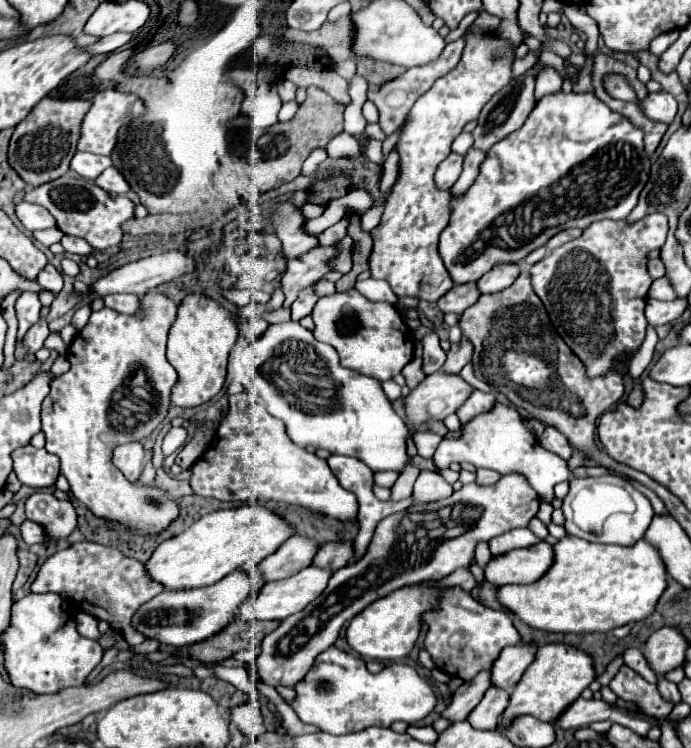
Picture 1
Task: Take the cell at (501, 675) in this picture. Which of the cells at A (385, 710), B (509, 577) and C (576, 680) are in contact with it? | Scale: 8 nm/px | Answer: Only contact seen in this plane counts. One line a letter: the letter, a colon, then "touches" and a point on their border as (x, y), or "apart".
A: apart
B: apart
C: touches (526, 669)

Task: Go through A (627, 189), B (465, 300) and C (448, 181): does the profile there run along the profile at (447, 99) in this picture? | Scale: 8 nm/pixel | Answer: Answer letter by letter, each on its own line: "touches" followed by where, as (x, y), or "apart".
A: touches (438, 244)
B: touches (446, 293)
C: touches (435, 172)

